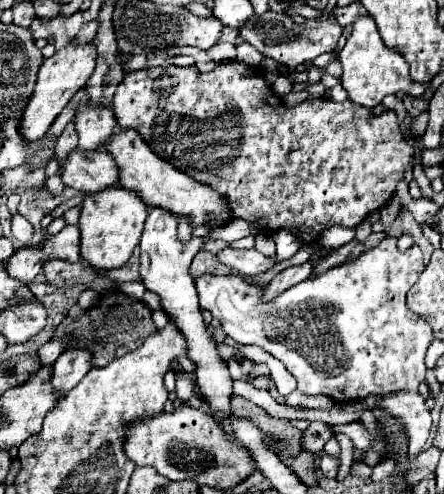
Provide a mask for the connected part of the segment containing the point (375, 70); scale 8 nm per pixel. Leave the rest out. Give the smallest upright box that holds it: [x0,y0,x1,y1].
[340,17,428,109]

